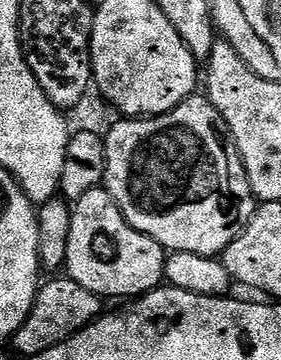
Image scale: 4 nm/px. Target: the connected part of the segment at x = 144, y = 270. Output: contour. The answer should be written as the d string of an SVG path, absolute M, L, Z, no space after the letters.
M105 187L88 190L84 198L73 201L70 213L72 231L68 234L68 254L64 269L69 279L84 286L84 290L103 298L137 298L154 291L163 283L168 255L166 249L126 221L112 194Z

